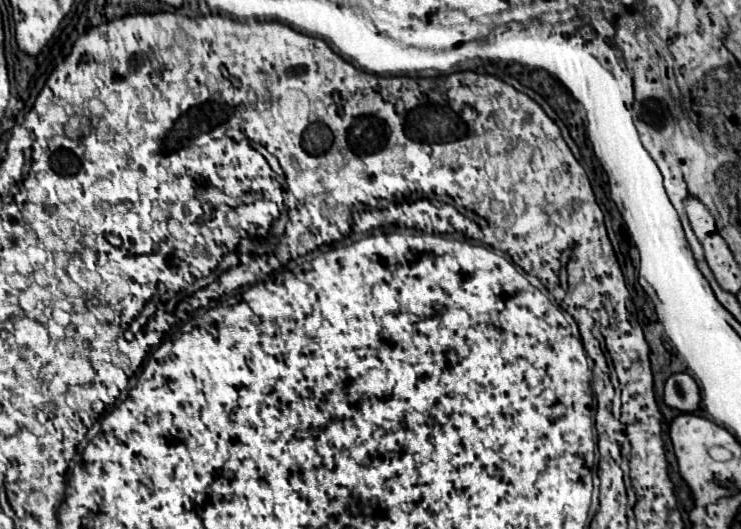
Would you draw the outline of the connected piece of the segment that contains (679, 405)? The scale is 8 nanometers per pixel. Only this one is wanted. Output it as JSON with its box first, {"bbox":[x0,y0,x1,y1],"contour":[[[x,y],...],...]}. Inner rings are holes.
{"bbox":[663,372,701,412],"contour":[[[679,372],[667,378],[663,401],[669,408],[677,408],[681,412],[695,412],[701,402],[701,392],[693,376]]]}

